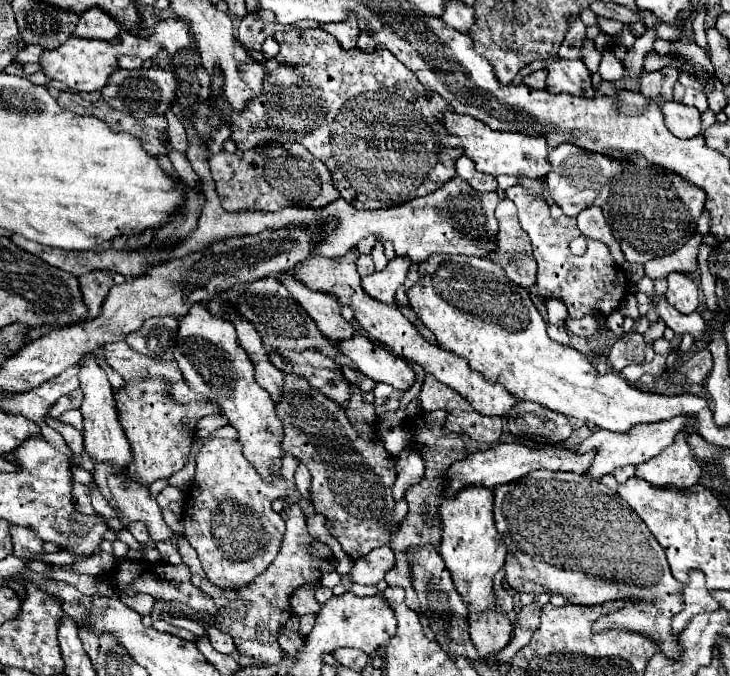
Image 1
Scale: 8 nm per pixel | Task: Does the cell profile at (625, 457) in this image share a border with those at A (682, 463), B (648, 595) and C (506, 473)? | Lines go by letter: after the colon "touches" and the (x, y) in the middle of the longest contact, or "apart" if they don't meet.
A: touches (663, 448)
B: touches (592, 476)
C: touches (587, 452)

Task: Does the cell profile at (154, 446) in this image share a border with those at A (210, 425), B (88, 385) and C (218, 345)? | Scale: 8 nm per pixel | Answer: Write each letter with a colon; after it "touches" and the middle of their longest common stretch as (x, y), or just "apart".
A: touches (202, 417)
B: touches (124, 431)
C: touches (215, 403)

